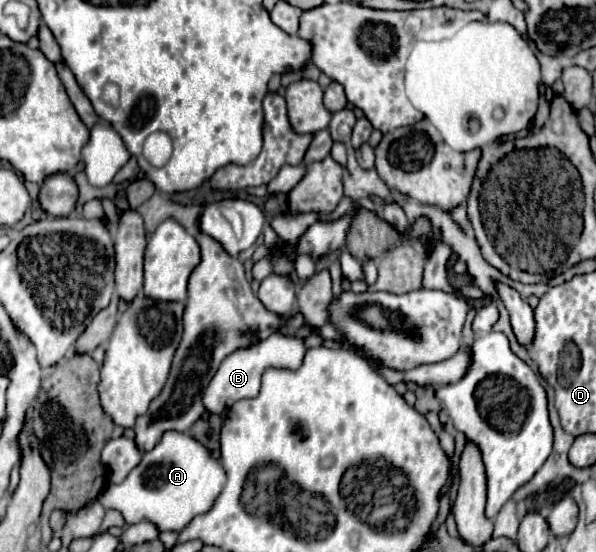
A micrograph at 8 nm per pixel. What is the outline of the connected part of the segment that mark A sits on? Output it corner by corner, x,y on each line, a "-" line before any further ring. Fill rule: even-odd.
166,431
162,441
148,453
130,475
118,483
108,485
98,501
106,509
118,509
128,525
140,523
142,517
152,521
160,531
182,531
192,517
206,513
226,483
226,473
220,461
212,459
208,449
186,433

